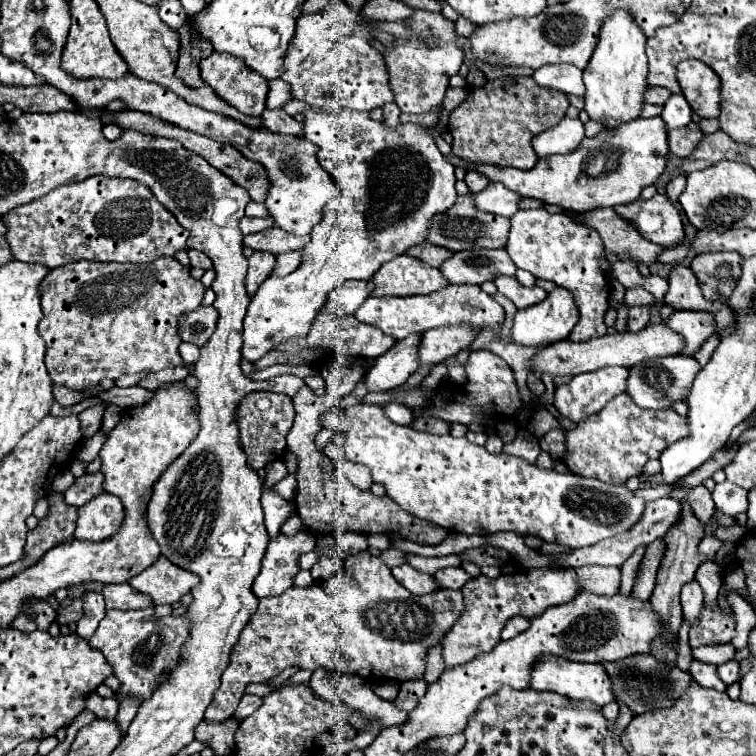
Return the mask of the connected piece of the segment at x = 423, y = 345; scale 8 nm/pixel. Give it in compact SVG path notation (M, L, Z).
M440 327L430 329L422 335L418 345L420 367L434 367L448 357L454 357L464 347L468 347L476 337L476 331L470 327Z

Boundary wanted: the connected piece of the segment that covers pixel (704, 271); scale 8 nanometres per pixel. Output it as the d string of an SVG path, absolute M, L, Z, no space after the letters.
M736 251L702 253L692 261L692 271L696 273L702 293L712 301L726 301L740 279L740 255Z

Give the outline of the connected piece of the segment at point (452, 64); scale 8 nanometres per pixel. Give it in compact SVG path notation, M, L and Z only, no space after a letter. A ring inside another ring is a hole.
M416 9L406 23L410 27L408 37L394 37L392 47L386 47L384 53L390 89L402 113L428 113L442 103L448 89L448 79L456 75L464 63L464 51L456 43L460 39L456 23L446 19L442 13Z

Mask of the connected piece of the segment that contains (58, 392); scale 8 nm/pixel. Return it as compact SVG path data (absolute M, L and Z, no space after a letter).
M54 385L54 399L62 405L62 407L70 407L70 405L76 405L84 399L82 393L76 393L76 391L70 391L66 387L60 387L60 385Z

